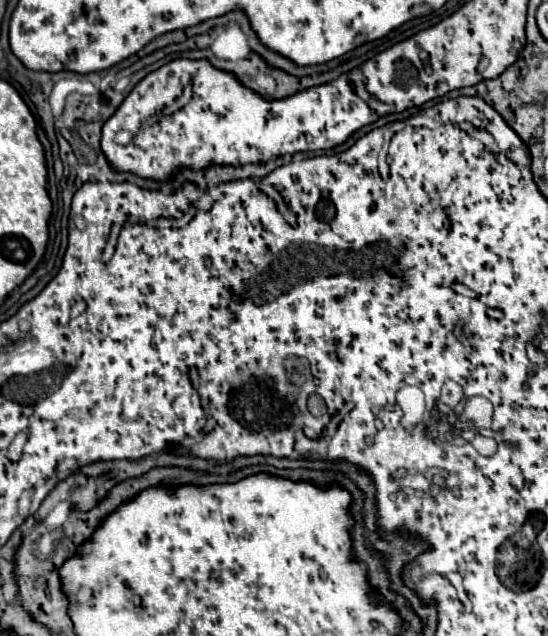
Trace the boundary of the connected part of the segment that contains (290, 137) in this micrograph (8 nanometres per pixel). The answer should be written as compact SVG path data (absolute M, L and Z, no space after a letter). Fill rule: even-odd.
M173 59L143 77L139 85L135 85L133 91L123 99L121 107L105 121L101 133L101 149L105 151L109 163L113 163L113 171L129 171L143 179L163 177L163 181L171 181L179 169L201 169L213 165L239 167L241 163L267 163L287 153L328 151L345 143L357 129L377 121L377 117L377 111L373 111L367 101L353 93L345 75L337 77L331 83L297 91L297 95L267 101L261 99L261 95L253 95L249 87L241 87L241 83L237 83L237 77L231 71L221 71L209 61ZM189 79L193 79L193 103L189 103L175 115L161 115L165 107L171 107L177 101ZM121 129L137 133L129 145L117 145L113 141L115 133Z

